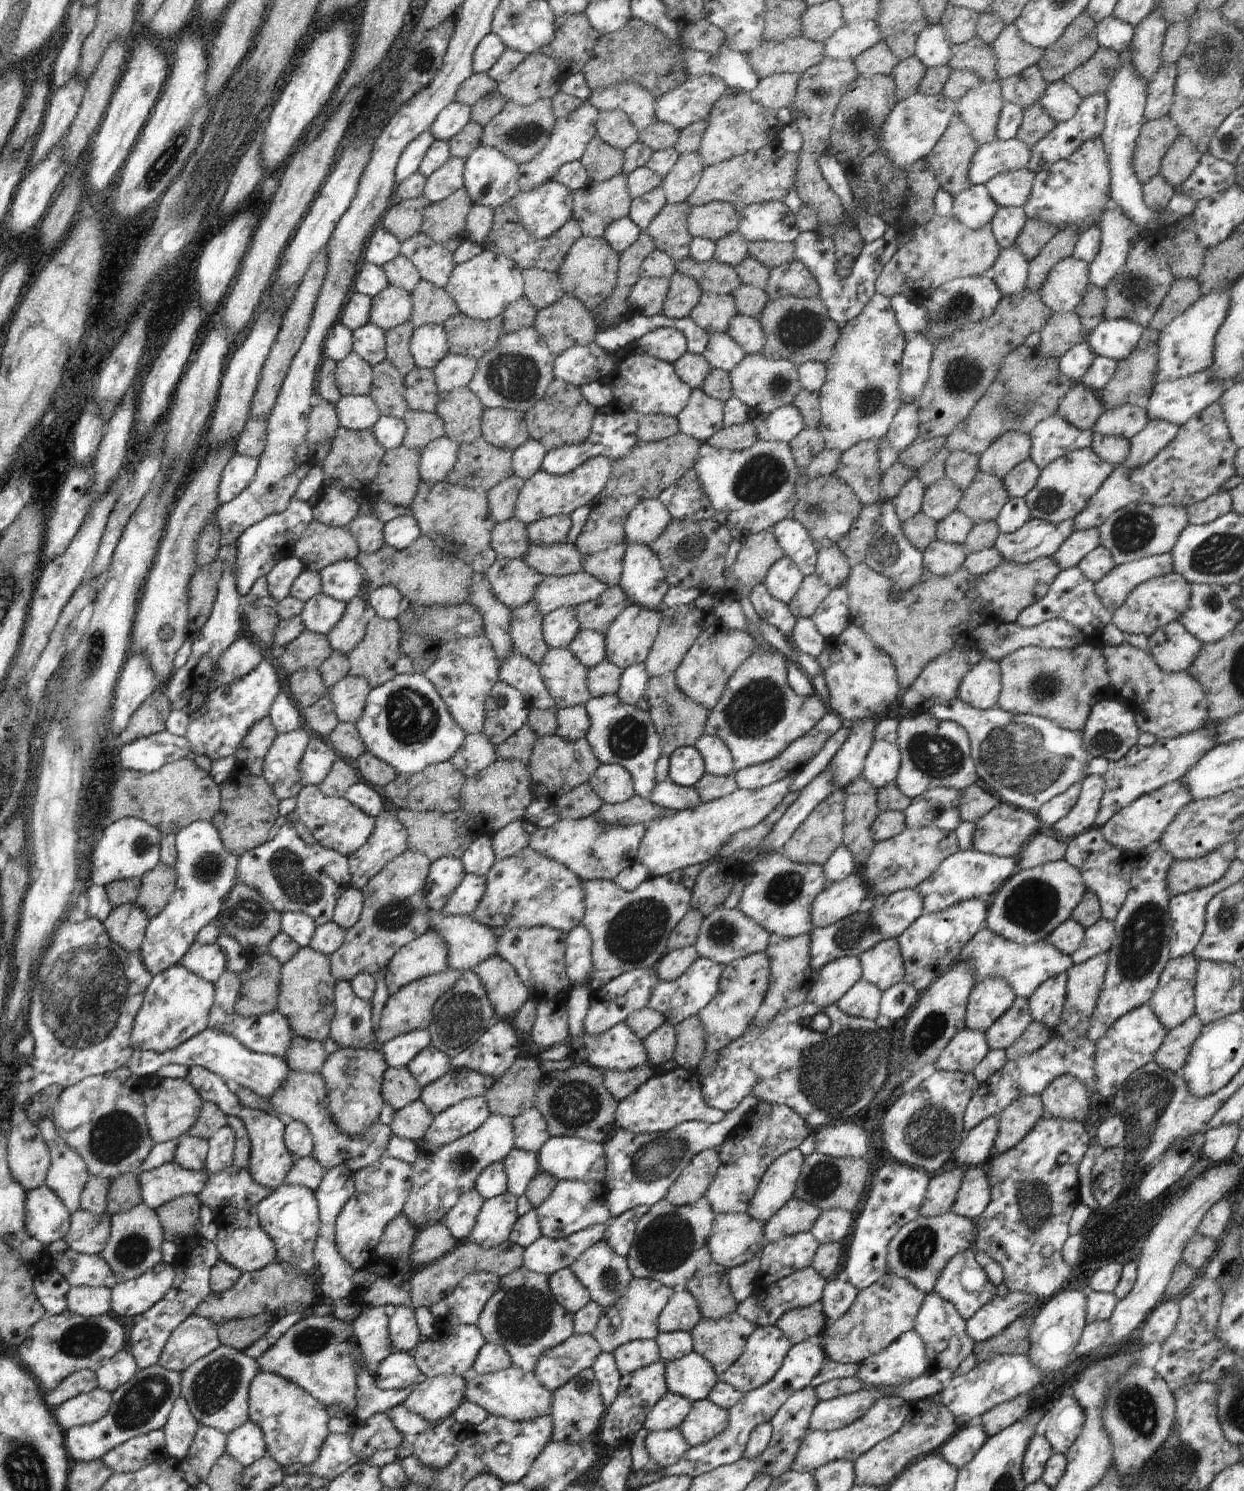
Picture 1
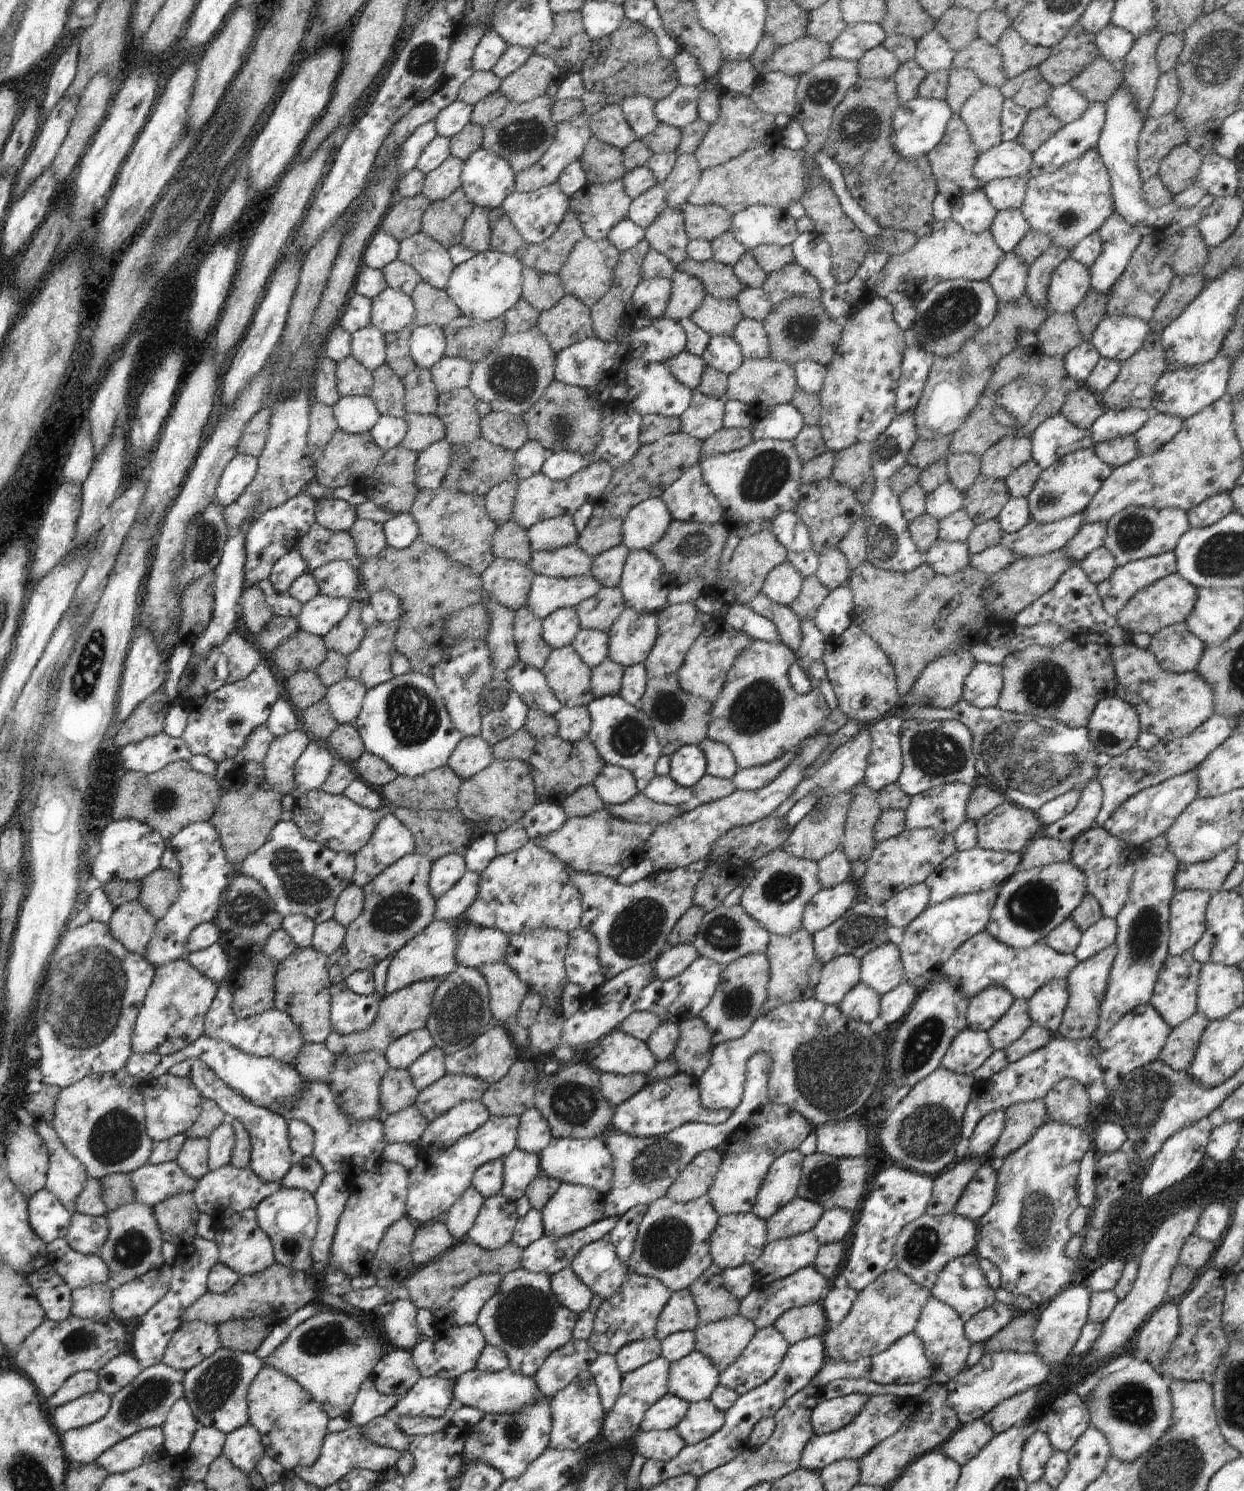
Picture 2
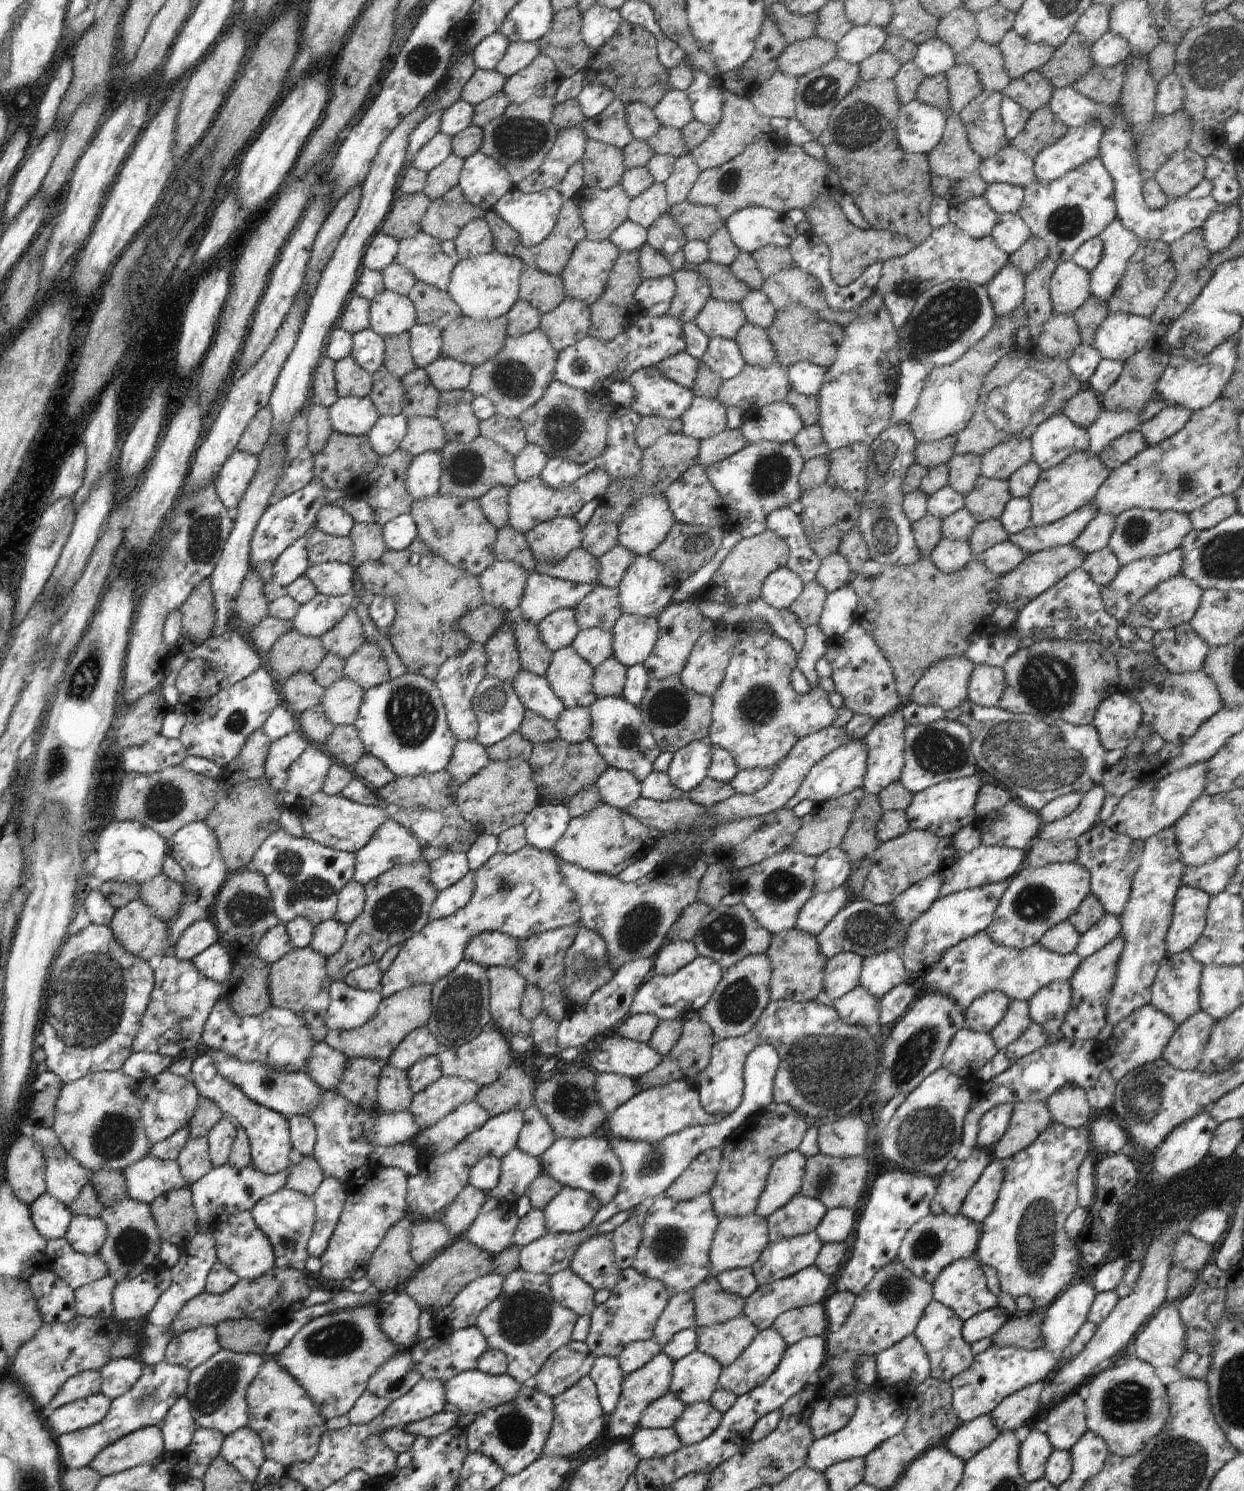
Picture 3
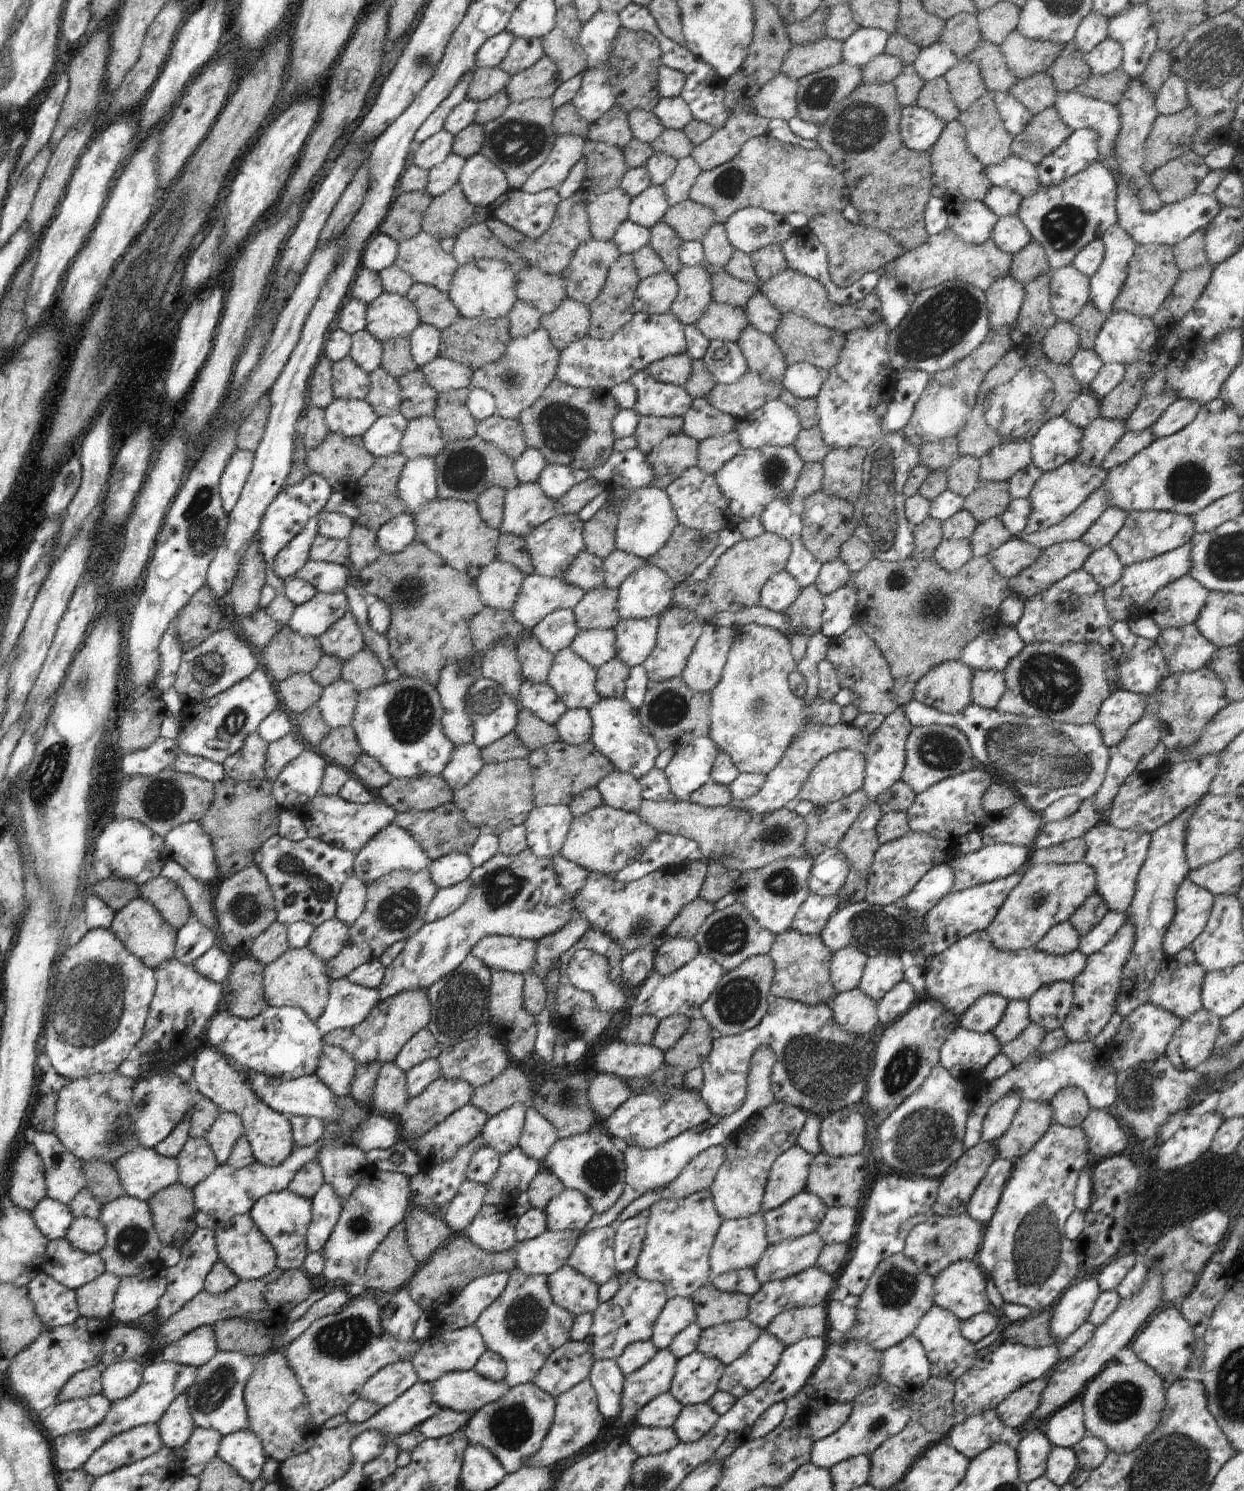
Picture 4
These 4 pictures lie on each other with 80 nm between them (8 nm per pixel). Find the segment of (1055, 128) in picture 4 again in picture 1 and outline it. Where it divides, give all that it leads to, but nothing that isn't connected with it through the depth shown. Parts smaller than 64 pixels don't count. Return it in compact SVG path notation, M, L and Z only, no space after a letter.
M1034 103L1023 110L1023 119L1020 123L1017 136L1029 148L1043 139L1058 123L1046 112L1042 105Z

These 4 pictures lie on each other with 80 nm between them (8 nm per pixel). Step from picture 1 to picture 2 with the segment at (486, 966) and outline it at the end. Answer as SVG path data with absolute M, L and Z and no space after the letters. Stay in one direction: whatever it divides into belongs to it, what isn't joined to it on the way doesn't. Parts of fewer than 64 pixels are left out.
M504 961L483 964L477 969L487 982L489 1009L493 1017L510 1032L516 1046L524 1045L529 1032L528 1029L522 1028L517 1016L529 988Z

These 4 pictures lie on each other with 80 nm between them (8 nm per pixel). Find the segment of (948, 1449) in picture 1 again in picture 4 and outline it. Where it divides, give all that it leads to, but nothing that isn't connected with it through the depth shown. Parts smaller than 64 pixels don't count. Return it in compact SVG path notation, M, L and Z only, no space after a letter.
M995 1410L972 1413L963 1421L957 1421L943 1441L972 1460L1000 1441L1004 1428Z

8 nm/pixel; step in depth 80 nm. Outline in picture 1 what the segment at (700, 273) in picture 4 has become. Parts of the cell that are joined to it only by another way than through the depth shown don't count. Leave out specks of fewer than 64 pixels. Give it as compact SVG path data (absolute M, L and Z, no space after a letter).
M674 273L669 278L669 291L661 314L669 319L688 317L690 311L698 304L702 293L699 284L693 278Z

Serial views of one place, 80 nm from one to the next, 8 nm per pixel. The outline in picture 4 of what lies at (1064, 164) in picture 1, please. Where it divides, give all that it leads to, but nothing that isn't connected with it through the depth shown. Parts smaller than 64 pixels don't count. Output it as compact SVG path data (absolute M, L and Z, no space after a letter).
M1094 161L1074 176L1064 179L1058 186L1041 184L1035 193L1021 200L1017 215L1032 235L1034 241L1045 250L1051 271L1070 265L1078 251L1094 239L1100 239L1103 232L1118 222L1116 212L1117 182L1104 162Z

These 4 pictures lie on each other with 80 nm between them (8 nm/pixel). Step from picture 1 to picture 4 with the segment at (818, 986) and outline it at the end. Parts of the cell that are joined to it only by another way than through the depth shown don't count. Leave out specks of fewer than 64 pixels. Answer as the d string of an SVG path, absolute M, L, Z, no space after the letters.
M847 946L831 956L829 968L830 982L837 993L849 991L859 986L859 982L869 956L856 947Z

